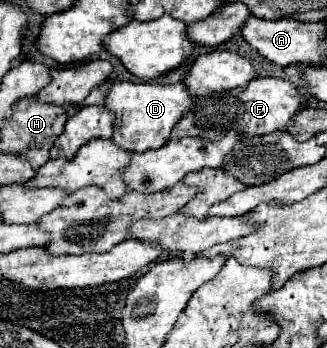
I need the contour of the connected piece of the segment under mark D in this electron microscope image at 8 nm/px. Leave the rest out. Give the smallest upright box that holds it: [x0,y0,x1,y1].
[104,82,192,152]

